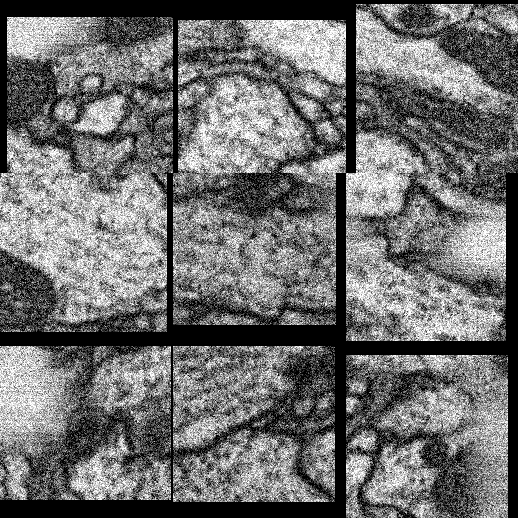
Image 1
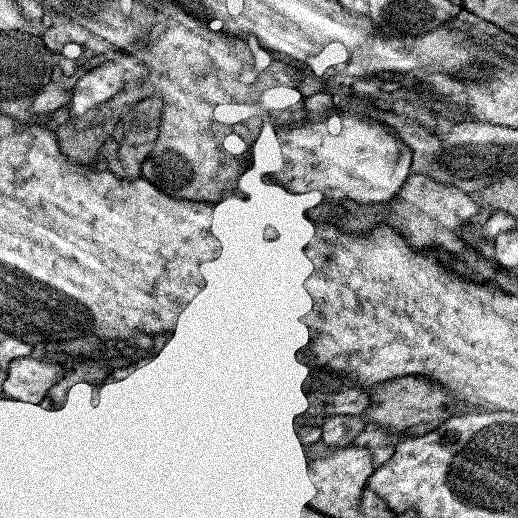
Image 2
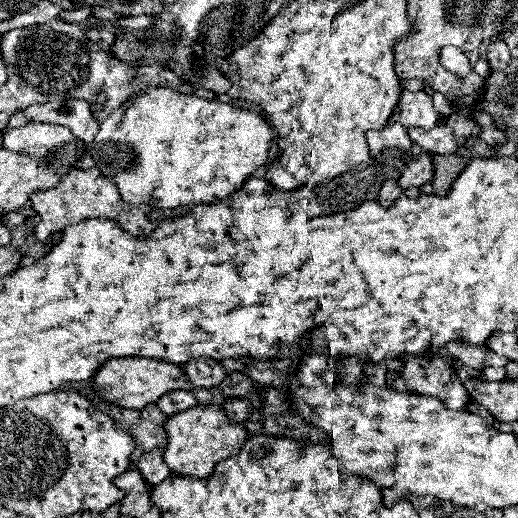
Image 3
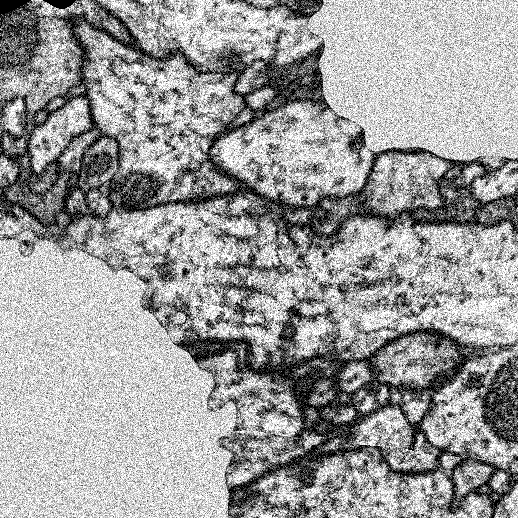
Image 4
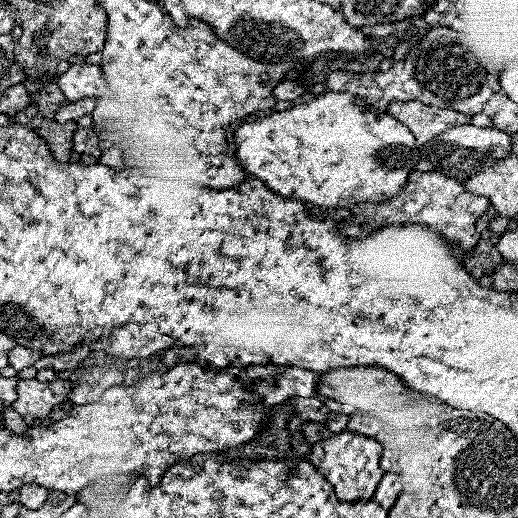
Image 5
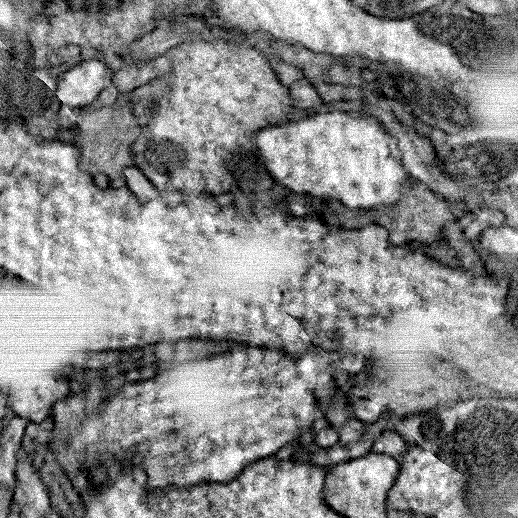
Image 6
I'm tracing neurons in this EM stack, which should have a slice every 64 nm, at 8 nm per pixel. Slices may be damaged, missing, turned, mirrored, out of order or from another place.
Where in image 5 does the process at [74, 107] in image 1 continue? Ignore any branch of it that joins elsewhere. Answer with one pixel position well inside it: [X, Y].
[18, 97]

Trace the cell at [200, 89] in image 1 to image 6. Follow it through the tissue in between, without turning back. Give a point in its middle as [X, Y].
[128, 79]

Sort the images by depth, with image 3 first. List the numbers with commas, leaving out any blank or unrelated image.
3, 5, 4, 2, 6, 1

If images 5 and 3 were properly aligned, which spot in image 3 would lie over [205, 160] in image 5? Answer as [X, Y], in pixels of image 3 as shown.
[299, 156]

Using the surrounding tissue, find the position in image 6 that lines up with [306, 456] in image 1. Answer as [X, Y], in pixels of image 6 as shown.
[332, 487]

